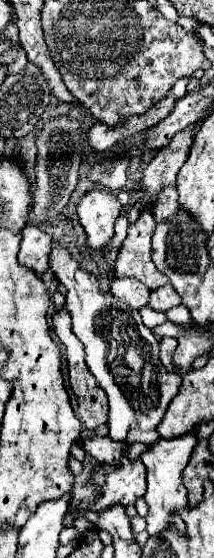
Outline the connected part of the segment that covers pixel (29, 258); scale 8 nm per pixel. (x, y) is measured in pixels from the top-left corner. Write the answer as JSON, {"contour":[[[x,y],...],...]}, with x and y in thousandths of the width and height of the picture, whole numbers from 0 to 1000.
{"contour":[[[131,400],[103,410],[103,443],[84,453],[84,471],[150,482],[168,493],[206,493],[234,482],[224,475],[234,450],[243,450],[234,421],[187,414],[187,407],[168,407],[159,400]]]}

